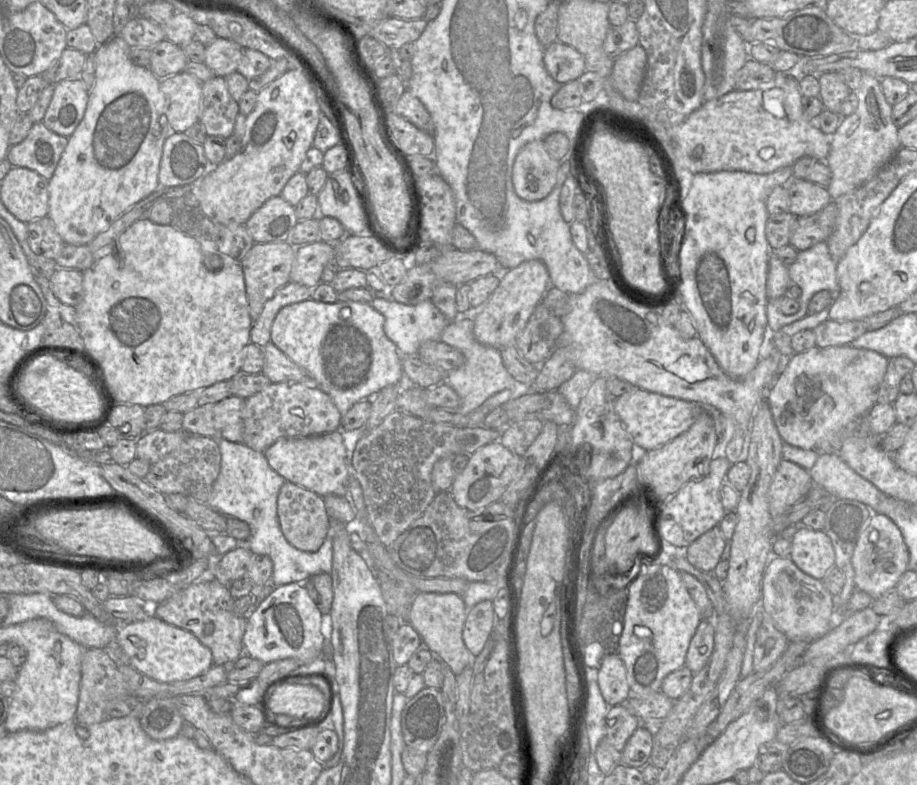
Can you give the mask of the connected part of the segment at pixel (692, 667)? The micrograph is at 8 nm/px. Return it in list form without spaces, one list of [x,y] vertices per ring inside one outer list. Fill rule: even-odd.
[[[701,619],[696,632],[690,641],[685,657],[685,667],[694,674],[699,672],[709,660],[713,648],[713,620]]]

